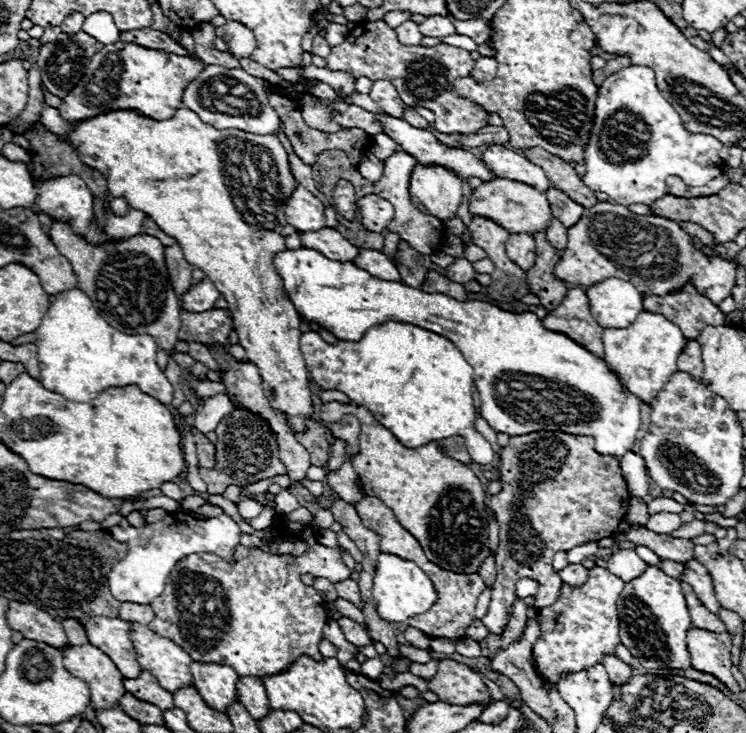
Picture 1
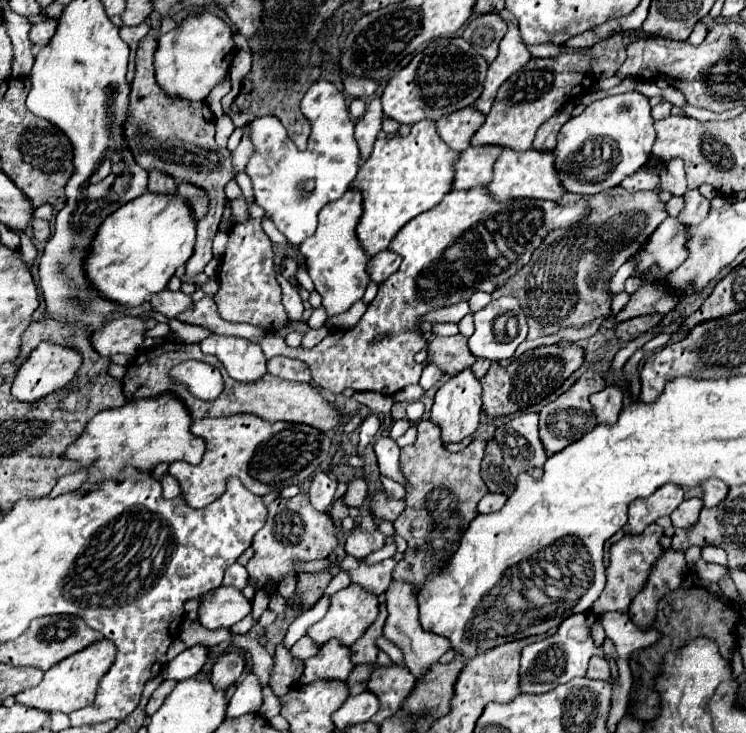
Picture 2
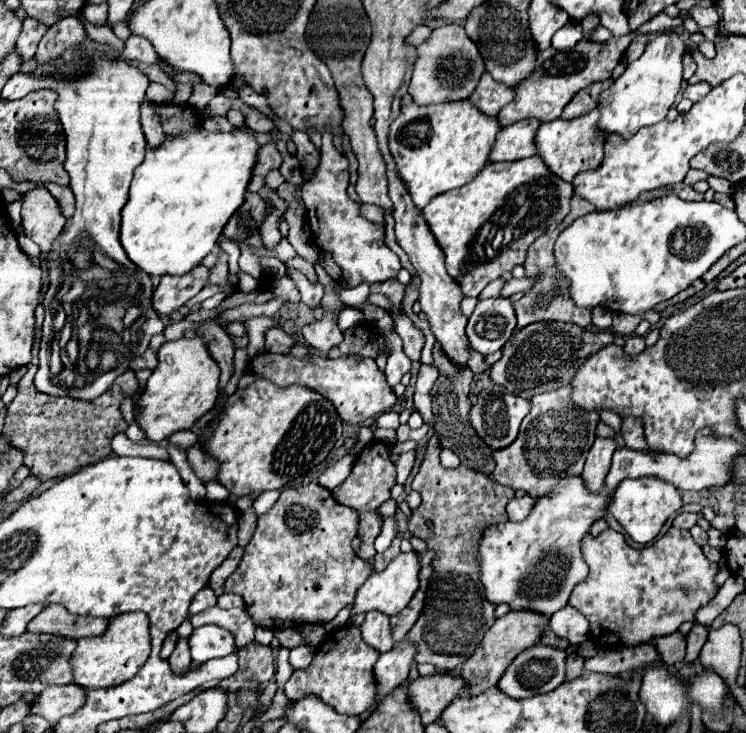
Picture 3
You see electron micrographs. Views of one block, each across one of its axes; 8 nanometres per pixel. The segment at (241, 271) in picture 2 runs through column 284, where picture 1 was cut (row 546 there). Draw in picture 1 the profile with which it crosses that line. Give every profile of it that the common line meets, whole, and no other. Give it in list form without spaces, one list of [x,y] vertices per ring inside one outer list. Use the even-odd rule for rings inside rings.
[[[305,526],[296,535],[297,540],[307,544],[304,556],[272,556],[262,552],[260,548],[254,548],[244,560],[236,564],[228,564],[216,554],[188,554],[180,558],[166,582],[164,594],[150,604],[156,618],[148,624],[148,628],[158,636],[170,638],[178,646],[182,646],[192,660],[228,664],[236,670],[238,676],[264,678],[268,674],[278,674],[280,670],[286,670],[286,666],[300,654],[322,658],[322,654],[318,652],[318,642],[324,638],[322,628],[326,624],[324,598],[312,586],[304,586],[300,574],[311,573],[315,577],[338,583],[350,578],[350,570],[334,548],[322,546],[318,542],[313,530],[312,527]]]

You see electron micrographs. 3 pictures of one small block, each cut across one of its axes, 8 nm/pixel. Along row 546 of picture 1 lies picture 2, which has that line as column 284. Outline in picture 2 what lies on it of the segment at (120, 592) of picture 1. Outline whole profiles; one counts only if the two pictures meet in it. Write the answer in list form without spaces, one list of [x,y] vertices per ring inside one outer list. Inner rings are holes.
[[[324,78],[316,80],[304,94],[300,110],[312,128],[308,148],[304,152],[298,150],[280,120],[274,116],[264,116],[248,124],[254,154],[246,164],[246,174],[252,180],[256,204],[266,210],[276,228],[294,246],[316,232],[318,212],[348,190],[360,168],[360,148],[354,138],[354,122],[350,120],[342,92],[334,84]],[[306,180],[314,182],[314,192],[310,196],[302,196],[300,192],[300,186]]]

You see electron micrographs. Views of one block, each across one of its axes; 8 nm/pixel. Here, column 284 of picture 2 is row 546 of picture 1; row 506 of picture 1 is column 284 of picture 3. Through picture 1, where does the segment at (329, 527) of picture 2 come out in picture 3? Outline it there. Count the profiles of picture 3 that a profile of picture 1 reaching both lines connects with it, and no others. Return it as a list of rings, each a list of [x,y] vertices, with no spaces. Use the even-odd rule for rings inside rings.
[[[310,482],[302,488],[286,488],[278,502],[262,516],[258,516],[258,528],[244,548],[244,556],[226,580],[224,592],[234,592],[244,598],[246,610],[256,622],[256,626],[268,630],[294,628],[300,624],[328,624],[342,608],[354,602],[356,590],[366,582],[372,566],[352,550],[352,538],[356,538],[358,516],[352,508],[338,504],[330,490],[322,488],[318,482]]]

